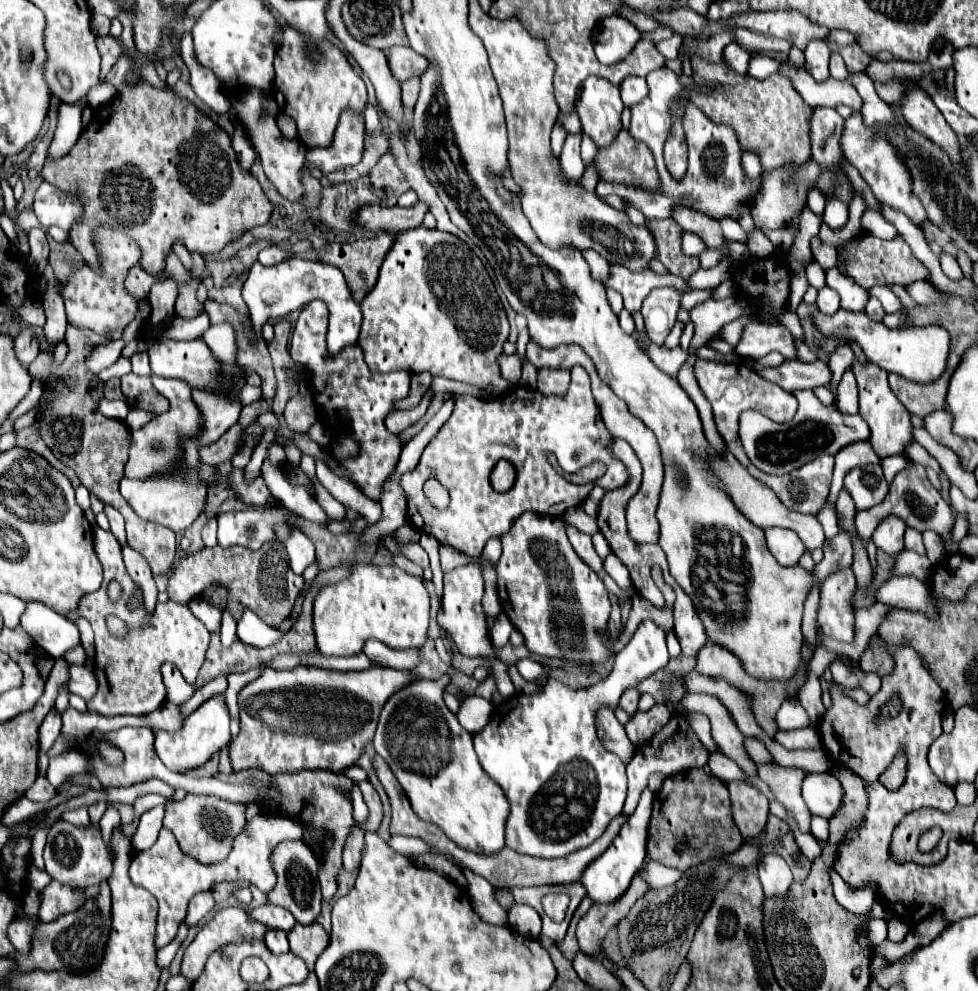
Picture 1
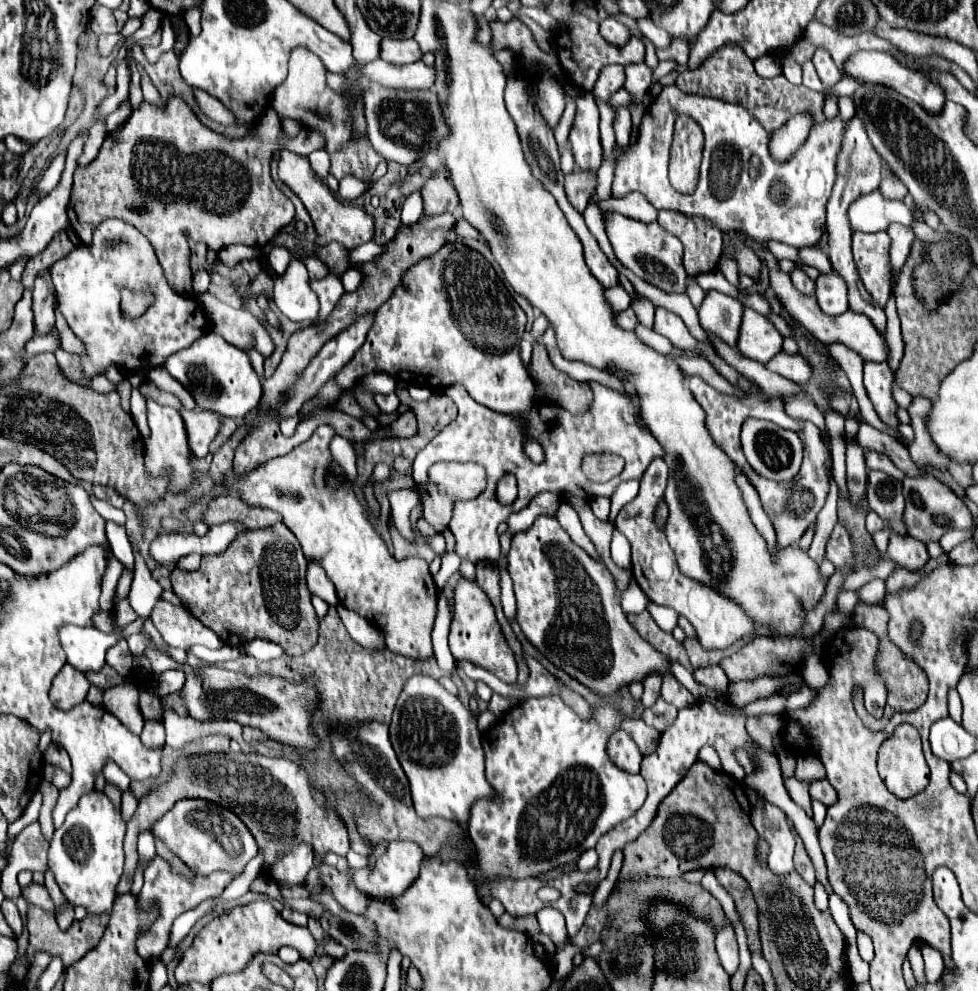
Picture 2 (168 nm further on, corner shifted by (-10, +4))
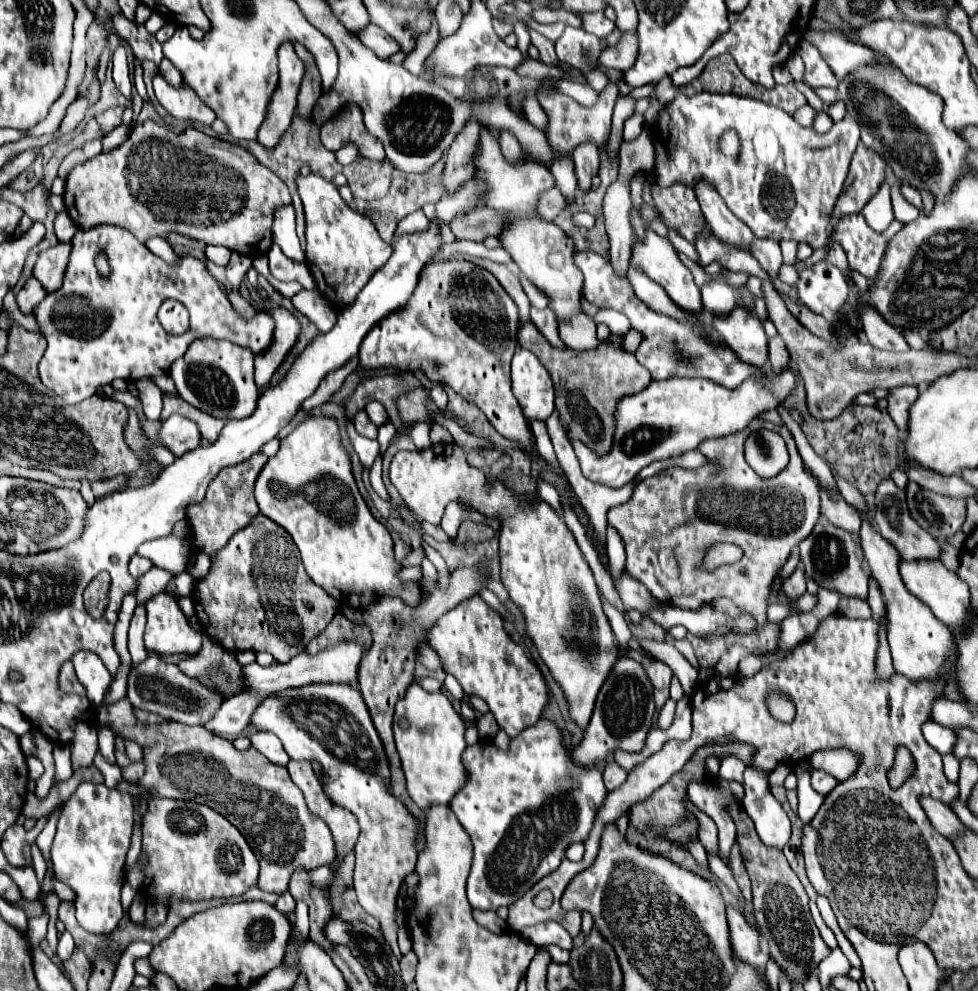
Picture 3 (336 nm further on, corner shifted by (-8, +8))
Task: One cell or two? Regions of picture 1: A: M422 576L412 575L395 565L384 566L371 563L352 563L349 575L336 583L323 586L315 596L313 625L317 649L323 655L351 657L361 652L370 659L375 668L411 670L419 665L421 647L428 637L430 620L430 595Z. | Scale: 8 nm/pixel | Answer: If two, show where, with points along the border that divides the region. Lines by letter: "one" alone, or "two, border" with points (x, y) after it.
A: two, border (420, 650), (393, 649), (383, 642), (370, 637), (363, 643), (361, 651)

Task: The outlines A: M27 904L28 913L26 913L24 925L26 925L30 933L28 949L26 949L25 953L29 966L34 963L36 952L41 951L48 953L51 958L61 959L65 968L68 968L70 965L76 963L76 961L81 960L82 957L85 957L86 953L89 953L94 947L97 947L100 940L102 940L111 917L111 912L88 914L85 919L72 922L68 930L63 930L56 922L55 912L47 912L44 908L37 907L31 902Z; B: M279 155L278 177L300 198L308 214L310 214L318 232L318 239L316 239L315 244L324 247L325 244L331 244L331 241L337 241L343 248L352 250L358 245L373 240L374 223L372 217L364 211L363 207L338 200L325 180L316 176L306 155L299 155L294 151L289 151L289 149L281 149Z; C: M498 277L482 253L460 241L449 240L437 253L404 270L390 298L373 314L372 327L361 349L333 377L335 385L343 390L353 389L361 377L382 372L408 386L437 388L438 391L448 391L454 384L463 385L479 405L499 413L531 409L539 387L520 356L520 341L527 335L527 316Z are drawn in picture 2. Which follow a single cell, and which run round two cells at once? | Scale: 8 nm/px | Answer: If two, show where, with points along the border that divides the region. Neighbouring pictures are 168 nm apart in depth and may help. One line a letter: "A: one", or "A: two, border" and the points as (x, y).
A: one
B: one
C: one

